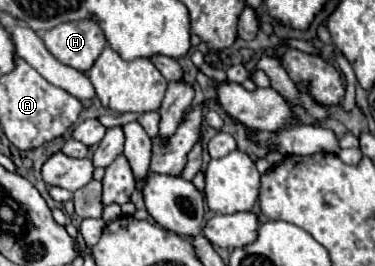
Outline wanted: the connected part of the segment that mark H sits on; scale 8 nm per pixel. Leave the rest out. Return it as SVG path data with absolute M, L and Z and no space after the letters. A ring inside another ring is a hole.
M95 20L63 22L47 30L43 42L61 64L79 72L87 72L107 46L105 34Z

